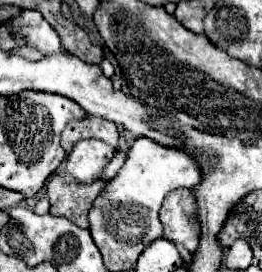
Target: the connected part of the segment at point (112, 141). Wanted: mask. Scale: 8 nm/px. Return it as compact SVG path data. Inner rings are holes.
M85 117L79 121L71 121L63 135L61 135L61 147L69 153L69 149L79 143L81 139L101 139L105 143L109 143L111 147L117 147L117 139L119 139L119 131L113 123L99 119L99 117Z

